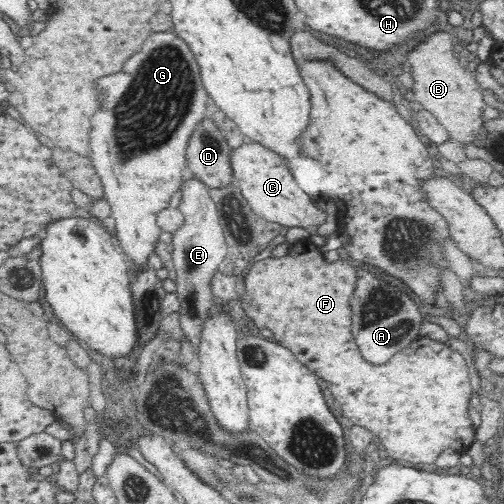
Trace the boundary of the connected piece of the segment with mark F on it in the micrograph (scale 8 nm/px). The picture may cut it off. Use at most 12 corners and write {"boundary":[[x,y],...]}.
{"boundary":[[311,240],[242,308],[398,466],[470,450],[470,370],[420,337],[368,364],[357,269]]}

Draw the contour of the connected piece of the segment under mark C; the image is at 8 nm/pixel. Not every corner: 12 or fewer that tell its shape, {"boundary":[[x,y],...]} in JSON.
{"boundary":[[259,143],[231,150],[252,210],[283,227],[318,227],[326,212],[287,164]]}

